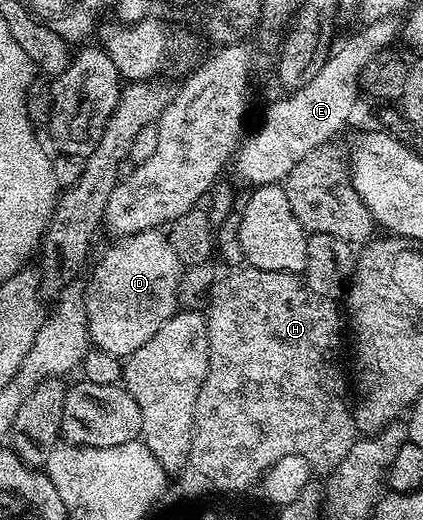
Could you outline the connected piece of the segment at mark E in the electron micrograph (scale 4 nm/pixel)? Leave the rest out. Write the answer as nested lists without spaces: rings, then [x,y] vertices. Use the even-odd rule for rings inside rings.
[[[391,18],[365,23],[358,32],[348,37],[329,53],[317,74],[306,85],[293,89],[286,97],[274,101],[266,110],[256,132],[249,133],[237,149],[236,170],[250,186],[281,183],[292,173],[294,166],[310,152],[334,140],[334,136],[351,118],[358,94],[361,95],[361,74],[382,50],[396,38],[399,23]]]

